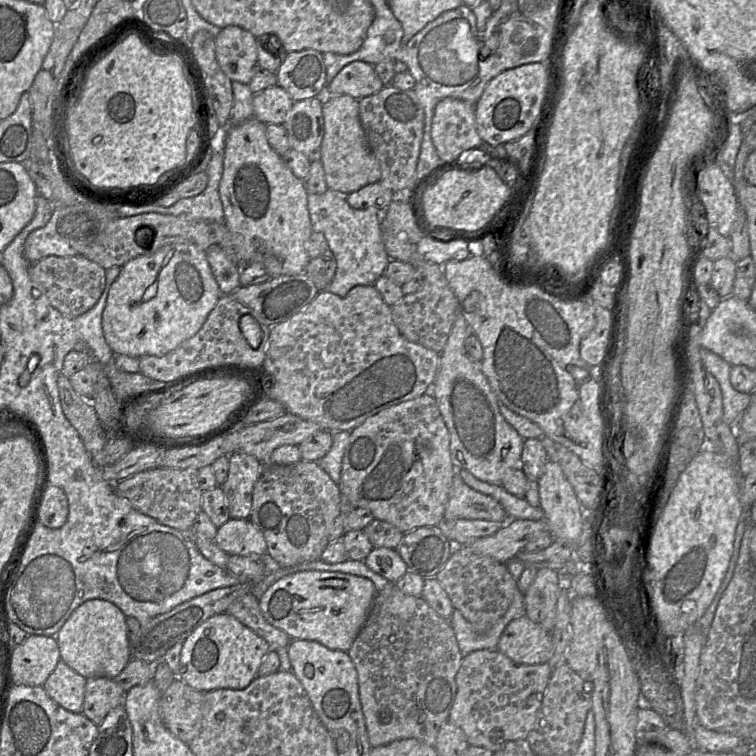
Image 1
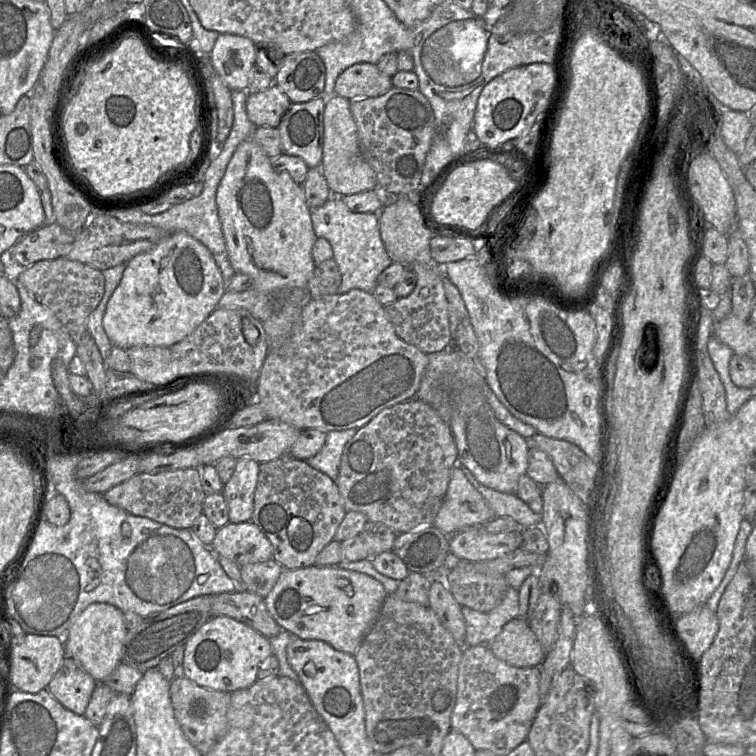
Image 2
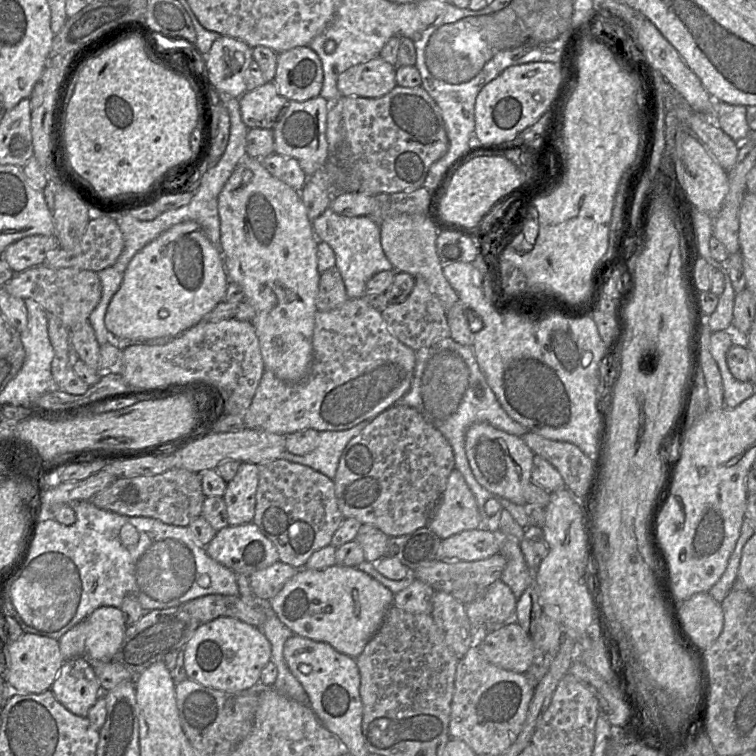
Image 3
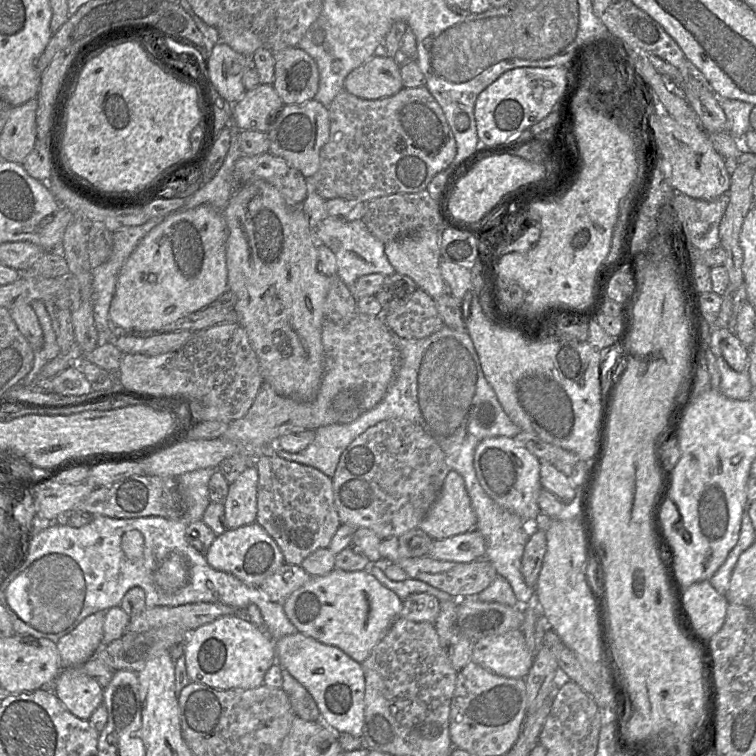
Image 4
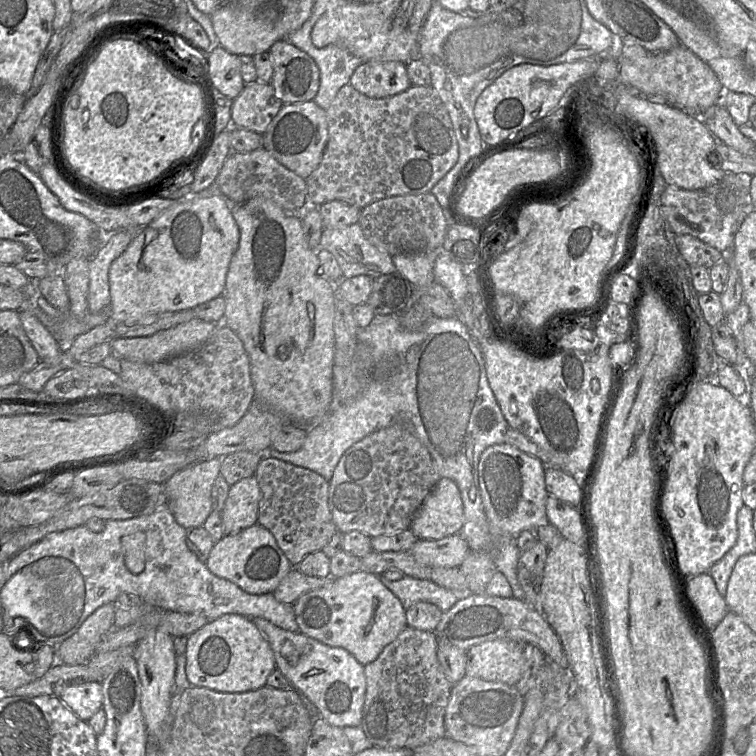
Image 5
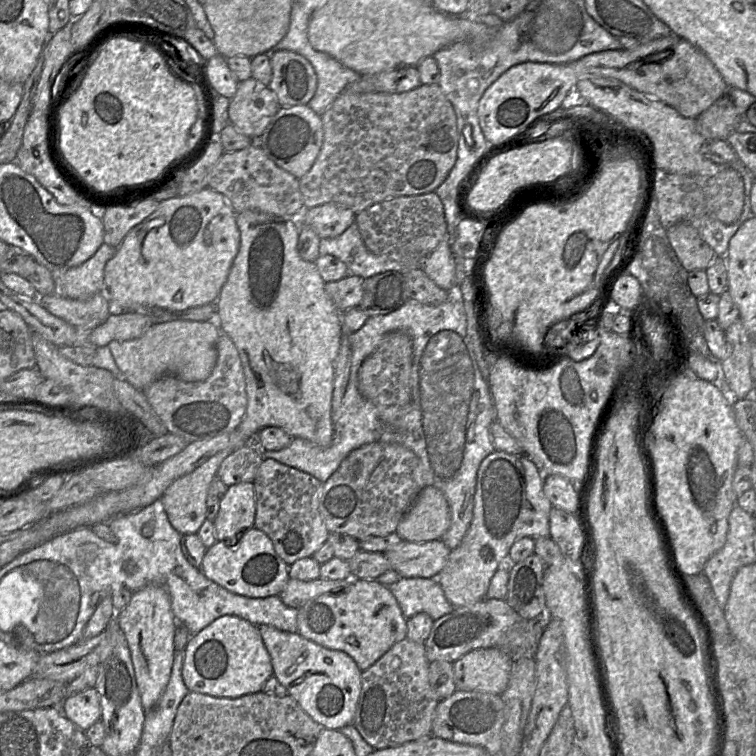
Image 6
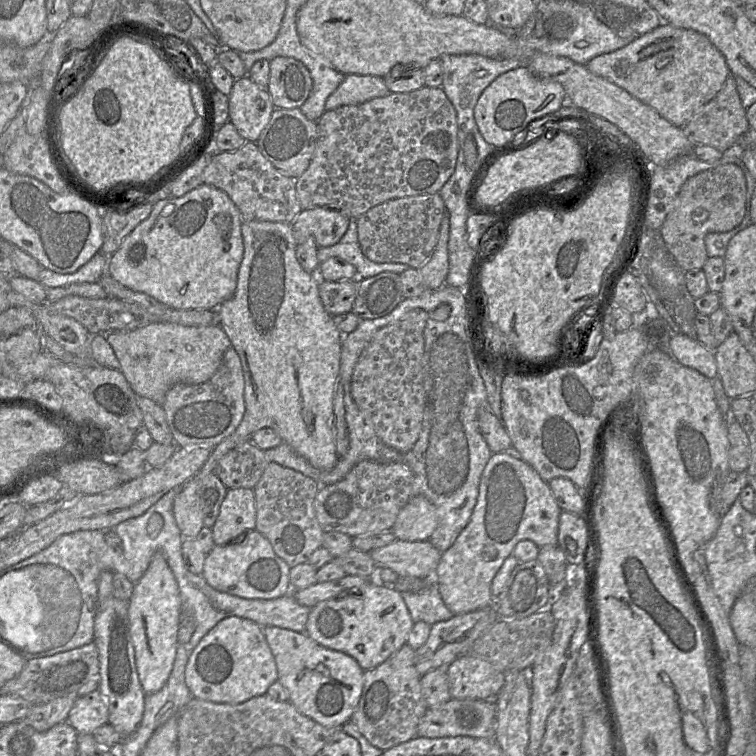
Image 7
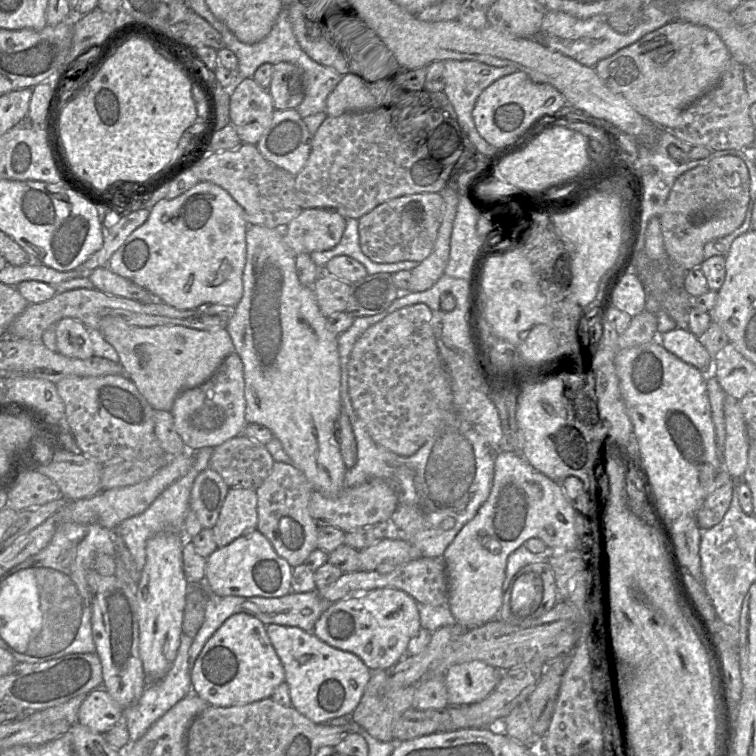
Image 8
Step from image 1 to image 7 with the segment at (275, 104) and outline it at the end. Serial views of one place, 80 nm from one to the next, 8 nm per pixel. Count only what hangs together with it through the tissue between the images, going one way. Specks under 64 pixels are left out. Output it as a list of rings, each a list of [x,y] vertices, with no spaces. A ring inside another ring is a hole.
[[[246,74],[236,79],[229,95],[229,121],[246,142],[256,142],[270,121],[275,107],[266,88],[259,87]]]

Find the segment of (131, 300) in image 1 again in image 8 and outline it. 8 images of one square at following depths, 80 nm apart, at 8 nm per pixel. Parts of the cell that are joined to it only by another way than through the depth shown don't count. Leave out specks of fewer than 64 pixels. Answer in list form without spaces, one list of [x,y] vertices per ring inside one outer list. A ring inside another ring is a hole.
[[[199,182],[175,199],[157,202],[146,222],[134,230],[114,252],[107,268],[175,309],[217,308],[232,311],[243,295],[242,277],[246,263],[248,226],[243,208],[227,191],[212,182]]]

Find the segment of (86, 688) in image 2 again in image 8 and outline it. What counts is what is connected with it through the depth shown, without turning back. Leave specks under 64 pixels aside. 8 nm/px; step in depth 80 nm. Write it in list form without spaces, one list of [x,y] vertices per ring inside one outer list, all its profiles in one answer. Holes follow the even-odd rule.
[[[97,688],[88,693],[82,702],[77,723],[95,733],[105,733],[122,722],[123,709],[106,690]]]

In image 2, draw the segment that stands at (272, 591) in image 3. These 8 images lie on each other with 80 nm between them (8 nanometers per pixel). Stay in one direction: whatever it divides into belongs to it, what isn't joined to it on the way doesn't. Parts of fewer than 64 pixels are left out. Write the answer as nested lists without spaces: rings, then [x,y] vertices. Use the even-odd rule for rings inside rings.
[[[273,559],[240,566],[244,590],[265,598],[279,579],[283,569]]]

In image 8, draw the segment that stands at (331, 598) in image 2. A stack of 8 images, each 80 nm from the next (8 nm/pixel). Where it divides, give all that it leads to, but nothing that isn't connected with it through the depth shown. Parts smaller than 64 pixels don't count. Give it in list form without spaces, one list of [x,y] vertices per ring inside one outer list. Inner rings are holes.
[[[380,588],[333,602],[316,621],[313,633],[327,644],[352,652],[373,670],[387,670],[407,654],[409,640],[420,630],[418,604],[414,598],[396,588]]]

